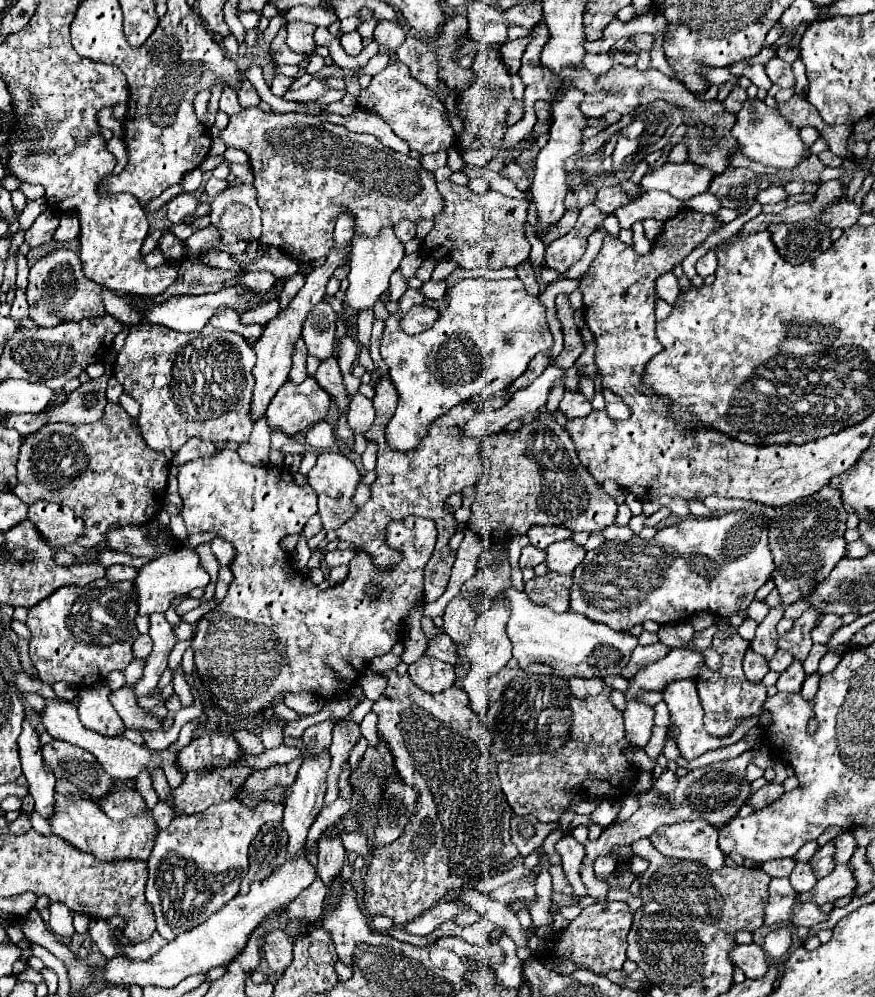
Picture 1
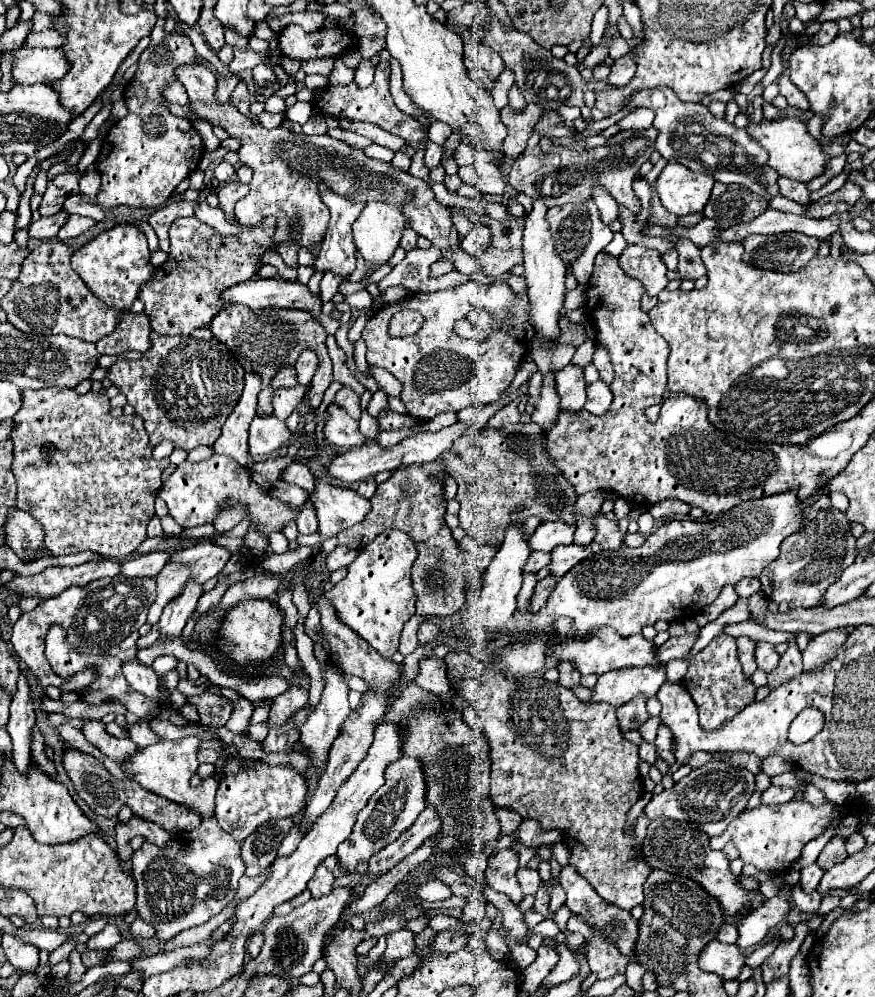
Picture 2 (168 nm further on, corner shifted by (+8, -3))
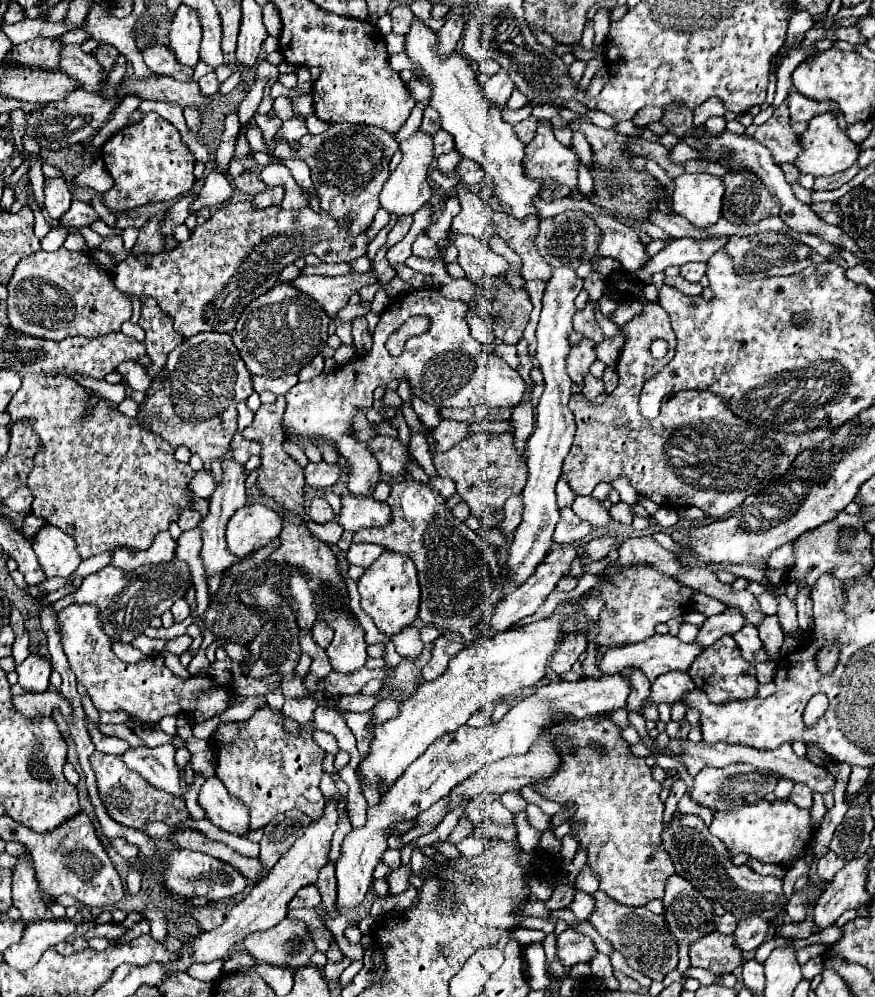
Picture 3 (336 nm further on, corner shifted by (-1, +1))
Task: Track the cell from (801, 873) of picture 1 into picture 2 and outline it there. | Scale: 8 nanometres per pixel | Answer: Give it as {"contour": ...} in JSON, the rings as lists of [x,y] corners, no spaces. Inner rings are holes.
{"contour":[[[817,864],[805,866],[805,868],[801,870],[801,886],[803,886],[803,890],[805,890],[805,892],[817,890],[817,884],[819,884],[819,880],[821,880],[823,874],[825,874],[825,870],[819,868]]]}

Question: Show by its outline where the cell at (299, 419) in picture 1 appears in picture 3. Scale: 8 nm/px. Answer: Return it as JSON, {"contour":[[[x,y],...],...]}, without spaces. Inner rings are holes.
{"contour":[[[236,432],[234,440],[232,440],[232,456],[236,462],[240,464],[246,464],[246,460],[252,456],[252,454],[260,454],[260,442],[256,440],[246,440],[242,438],[240,432]]]}

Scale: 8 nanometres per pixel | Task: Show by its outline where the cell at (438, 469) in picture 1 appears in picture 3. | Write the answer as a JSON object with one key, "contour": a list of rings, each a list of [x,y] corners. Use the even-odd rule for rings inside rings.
{"contour":[[[418,480],[396,482],[392,484],[386,502],[390,504],[392,520],[384,528],[364,528],[354,532],[354,542],[374,542],[408,554],[418,568],[422,590],[420,620],[424,624],[436,624],[436,628],[458,632],[464,640],[474,644],[478,640],[476,626],[480,618],[492,614],[502,598],[502,568],[496,550],[492,548],[490,554],[490,546],[464,522],[454,518],[446,500],[428,484]]]}

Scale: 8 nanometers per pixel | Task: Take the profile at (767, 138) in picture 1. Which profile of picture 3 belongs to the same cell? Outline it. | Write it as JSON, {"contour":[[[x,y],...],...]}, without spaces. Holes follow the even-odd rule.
{"contour":[[[832,112],[820,114],[808,122],[808,128],[798,134],[798,146],[800,146],[800,156],[796,158],[796,166],[800,168],[802,174],[812,174],[812,176],[832,176],[836,172],[842,172],[850,168],[856,158],[858,150],[856,144],[846,136],[846,132],[838,126],[836,116]]]}

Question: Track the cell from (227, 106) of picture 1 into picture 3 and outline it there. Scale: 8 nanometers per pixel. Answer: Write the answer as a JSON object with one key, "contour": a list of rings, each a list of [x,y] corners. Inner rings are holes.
{"contour":[[[150,46],[142,50],[146,66],[156,74],[168,74],[174,80],[192,80],[194,70],[186,64],[176,62],[176,56],[172,56],[172,50],[166,46]]]}

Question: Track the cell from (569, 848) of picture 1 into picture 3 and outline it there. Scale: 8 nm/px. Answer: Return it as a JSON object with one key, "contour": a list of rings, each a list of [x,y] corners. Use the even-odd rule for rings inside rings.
{"contour":[[[596,890],[592,898],[596,906],[594,912],[588,916],[588,922],[598,930],[604,940],[614,946],[614,950],[624,954],[630,968],[646,974],[652,980],[664,980],[664,976],[678,966],[678,944],[668,932],[668,926],[662,916],[652,914],[644,906],[628,908],[624,904],[616,904],[616,900],[610,900],[600,890]],[[612,922],[616,922],[616,926],[612,926]]]}

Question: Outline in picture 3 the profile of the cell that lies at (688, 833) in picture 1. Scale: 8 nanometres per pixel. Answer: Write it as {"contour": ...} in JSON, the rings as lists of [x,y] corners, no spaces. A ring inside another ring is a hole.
{"contour":[[[676,814],[666,824],[662,832],[664,848],[670,852],[676,874],[690,880],[706,898],[712,898],[724,906],[726,912],[732,912],[736,918],[746,918],[750,914],[764,916],[768,920],[776,918],[778,912],[786,906],[786,896],[782,892],[782,878],[778,876],[760,876],[746,864],[736,866],[732,854],[726,850],[722,840],[710,834],[704,820],[696,814]]]}

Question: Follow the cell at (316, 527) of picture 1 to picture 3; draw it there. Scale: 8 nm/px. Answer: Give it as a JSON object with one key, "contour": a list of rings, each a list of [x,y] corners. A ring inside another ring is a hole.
{"contour":[[[314,498],[312,500],[312,504],[308,508],[308,516],[310,516],[310,520],[320,522],[320,524],[334,520],[334,512],[332,512],[330,504],[324,498]]]}

